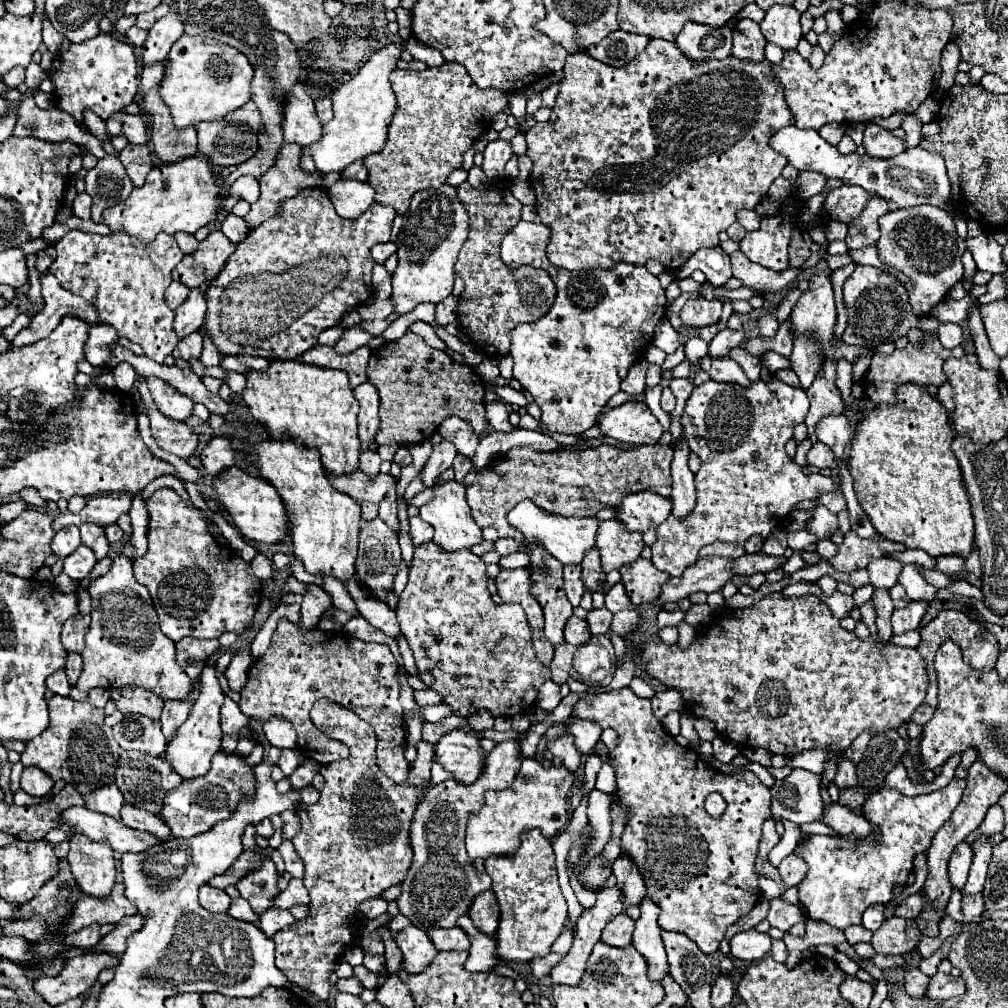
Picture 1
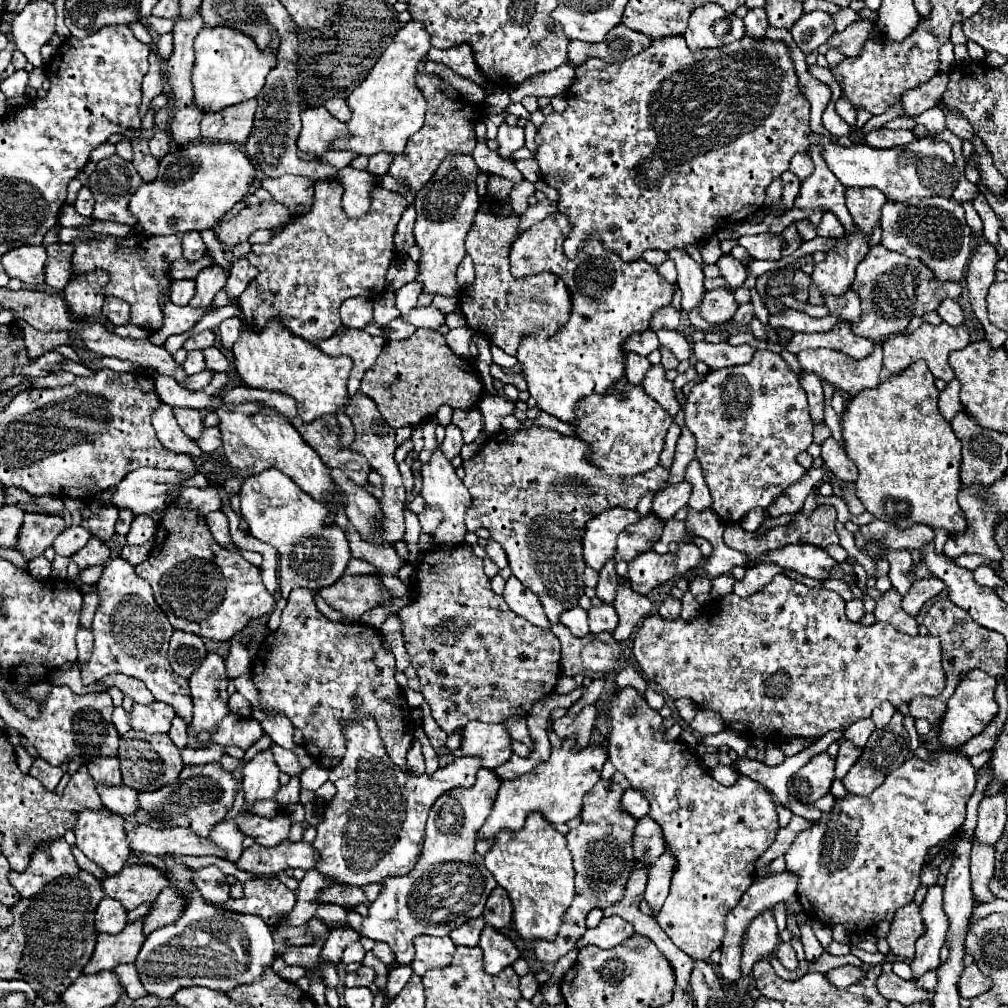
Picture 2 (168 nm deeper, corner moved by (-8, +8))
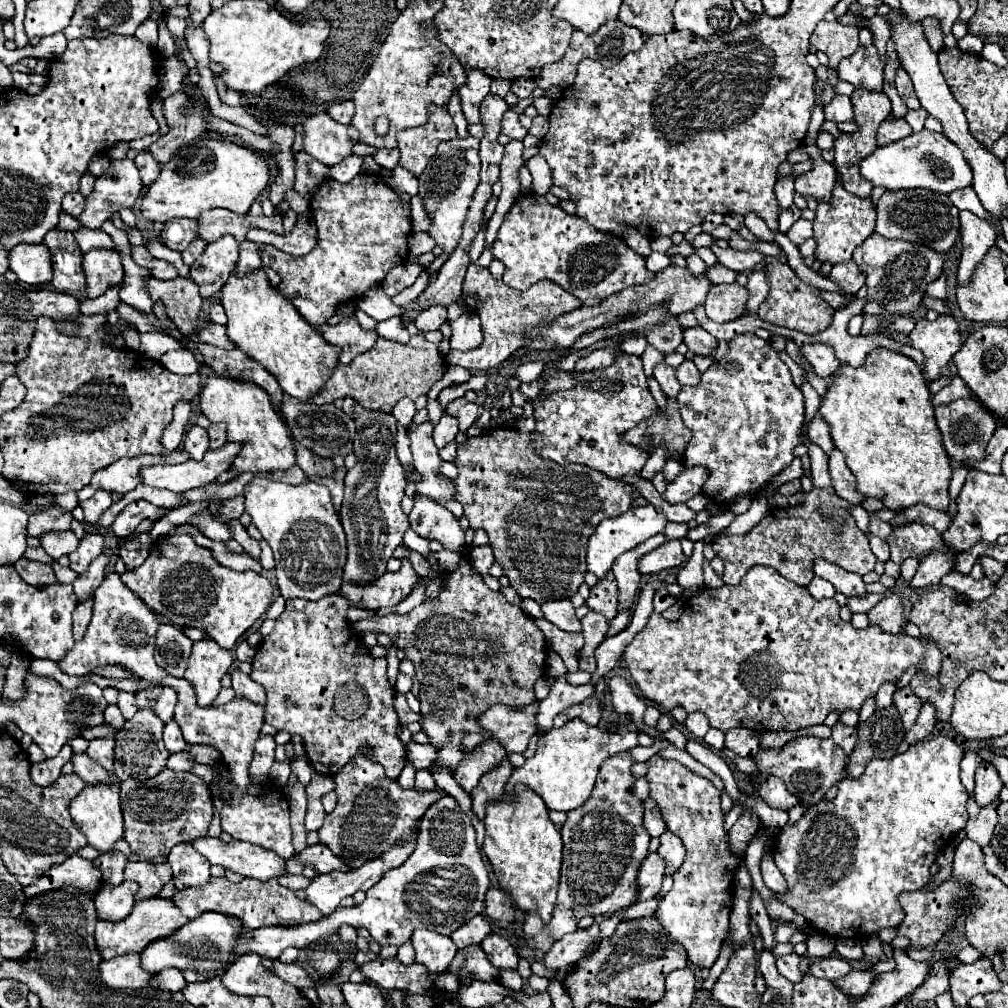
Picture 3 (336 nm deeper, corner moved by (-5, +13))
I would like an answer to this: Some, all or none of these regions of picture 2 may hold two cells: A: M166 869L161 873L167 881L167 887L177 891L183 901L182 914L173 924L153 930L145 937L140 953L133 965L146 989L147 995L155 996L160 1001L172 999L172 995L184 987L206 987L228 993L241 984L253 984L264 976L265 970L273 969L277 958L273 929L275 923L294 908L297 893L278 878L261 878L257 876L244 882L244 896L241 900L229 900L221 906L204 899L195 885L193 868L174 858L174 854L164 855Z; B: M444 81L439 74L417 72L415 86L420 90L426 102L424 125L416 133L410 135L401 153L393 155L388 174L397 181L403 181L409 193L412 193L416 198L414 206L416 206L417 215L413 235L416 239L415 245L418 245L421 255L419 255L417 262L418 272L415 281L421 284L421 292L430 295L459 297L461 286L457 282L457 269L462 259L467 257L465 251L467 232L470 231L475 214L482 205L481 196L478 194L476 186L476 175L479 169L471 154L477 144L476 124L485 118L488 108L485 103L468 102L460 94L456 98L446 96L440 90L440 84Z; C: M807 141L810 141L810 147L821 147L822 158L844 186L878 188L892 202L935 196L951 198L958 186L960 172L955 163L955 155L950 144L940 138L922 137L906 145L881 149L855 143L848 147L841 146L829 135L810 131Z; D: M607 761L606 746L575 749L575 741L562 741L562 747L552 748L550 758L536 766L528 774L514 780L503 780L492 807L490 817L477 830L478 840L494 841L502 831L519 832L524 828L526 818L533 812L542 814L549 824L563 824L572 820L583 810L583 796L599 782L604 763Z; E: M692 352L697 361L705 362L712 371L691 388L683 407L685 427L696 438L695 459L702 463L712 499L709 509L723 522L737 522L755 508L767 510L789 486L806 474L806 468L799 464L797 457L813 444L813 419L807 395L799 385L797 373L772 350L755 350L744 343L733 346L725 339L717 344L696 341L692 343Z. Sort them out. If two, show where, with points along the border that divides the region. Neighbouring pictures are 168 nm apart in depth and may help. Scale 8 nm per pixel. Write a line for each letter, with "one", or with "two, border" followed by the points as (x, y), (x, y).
A: two, border (220, 906), (237, 912), (258, 915), (273, 928)
B: two, border (470, 155), (458, 153), (443, 161), (415, 194), (415, 197)
C: one
D: one
E: two, border (755, 350), (748, 363), (714, 368), (712, 370)

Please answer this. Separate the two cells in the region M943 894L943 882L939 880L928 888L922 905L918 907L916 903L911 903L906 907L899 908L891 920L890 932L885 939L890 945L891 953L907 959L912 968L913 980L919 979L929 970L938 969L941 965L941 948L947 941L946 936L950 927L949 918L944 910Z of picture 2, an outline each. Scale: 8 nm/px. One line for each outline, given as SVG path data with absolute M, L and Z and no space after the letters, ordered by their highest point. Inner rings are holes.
M942 881L932 884L928 888L924 903L919 906L919 913L923 920L922 936L915 942L915 956L909 961L913 973L913 980L929 970L939 968L941 948L946 943L947 932L950 927L943 904L944 886Z
M916 903L899 908L891 920L890 932L886 941L890 945L890 952L895 956L913 961L915 956L915 942L922 936L924 926L919 907Z

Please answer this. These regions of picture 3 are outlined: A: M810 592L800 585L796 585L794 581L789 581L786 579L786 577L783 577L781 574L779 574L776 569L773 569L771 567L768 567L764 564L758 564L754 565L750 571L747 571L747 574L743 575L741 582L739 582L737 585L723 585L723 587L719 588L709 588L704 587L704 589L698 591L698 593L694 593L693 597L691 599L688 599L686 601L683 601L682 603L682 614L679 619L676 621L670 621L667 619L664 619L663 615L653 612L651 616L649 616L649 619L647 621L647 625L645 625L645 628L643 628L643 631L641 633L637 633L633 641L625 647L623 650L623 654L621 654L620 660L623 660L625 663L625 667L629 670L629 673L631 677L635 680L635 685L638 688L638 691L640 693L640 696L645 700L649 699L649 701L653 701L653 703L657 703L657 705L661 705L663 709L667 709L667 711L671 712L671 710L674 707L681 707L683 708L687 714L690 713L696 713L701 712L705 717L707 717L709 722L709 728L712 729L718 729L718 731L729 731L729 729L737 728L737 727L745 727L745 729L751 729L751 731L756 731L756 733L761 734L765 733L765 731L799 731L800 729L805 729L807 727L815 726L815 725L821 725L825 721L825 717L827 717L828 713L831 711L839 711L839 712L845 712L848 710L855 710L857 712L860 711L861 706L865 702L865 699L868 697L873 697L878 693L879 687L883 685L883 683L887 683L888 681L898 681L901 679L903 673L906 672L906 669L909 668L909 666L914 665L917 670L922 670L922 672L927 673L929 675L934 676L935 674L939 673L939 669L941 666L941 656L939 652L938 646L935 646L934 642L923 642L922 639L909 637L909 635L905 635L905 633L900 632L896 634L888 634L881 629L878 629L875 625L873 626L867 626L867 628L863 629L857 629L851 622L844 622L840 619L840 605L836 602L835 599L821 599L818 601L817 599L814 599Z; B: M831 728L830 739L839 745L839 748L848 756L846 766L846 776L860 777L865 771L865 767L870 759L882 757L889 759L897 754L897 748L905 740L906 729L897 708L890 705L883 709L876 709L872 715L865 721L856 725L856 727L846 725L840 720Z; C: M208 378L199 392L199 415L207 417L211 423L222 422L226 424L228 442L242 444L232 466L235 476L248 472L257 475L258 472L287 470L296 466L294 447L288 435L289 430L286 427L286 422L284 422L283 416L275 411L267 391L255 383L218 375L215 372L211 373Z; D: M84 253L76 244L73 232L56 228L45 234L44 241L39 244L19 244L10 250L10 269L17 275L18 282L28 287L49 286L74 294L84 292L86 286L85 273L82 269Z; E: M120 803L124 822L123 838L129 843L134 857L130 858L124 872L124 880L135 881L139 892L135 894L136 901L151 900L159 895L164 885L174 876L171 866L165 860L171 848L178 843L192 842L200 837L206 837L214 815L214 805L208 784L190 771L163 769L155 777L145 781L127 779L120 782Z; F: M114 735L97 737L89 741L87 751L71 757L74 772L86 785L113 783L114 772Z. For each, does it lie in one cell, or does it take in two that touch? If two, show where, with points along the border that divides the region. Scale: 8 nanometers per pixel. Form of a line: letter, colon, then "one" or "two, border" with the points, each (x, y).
A: one
B: two, border (856, 727), (856, 741), (851, 752), (847, 755)
C: one
D: two, border (44, 242), (51, 256), (52, 278), (49, 281), (50, 284)
E: two, border (134, 857), (140, 860), (164, 859)
F: two, border (85, 753), (99, 763), (112, 774)

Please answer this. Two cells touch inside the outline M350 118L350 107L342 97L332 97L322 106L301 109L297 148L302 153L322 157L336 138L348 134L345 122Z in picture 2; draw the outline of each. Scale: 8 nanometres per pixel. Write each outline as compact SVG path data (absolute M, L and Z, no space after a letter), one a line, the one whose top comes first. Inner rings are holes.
M332 97L330 98L325 104L326 110L338 118L340 122L345 123L350 120L351 118L351 111L350 107L348 107L345 98L342 97Z
M324 105L301 109L301 130L297 138L300 152L322 157L336 138L347 134L345 123L332 116Z

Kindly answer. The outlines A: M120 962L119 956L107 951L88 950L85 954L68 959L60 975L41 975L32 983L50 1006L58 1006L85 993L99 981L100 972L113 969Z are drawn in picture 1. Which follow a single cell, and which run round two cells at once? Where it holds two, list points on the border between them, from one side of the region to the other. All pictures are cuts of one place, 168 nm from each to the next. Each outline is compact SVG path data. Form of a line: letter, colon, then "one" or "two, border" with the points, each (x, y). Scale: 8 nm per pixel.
A: one

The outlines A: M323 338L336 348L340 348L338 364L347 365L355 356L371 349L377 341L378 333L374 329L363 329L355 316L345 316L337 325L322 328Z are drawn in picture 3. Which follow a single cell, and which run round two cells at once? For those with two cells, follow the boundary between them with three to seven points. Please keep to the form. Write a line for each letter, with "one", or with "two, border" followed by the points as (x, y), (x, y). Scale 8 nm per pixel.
A: one

